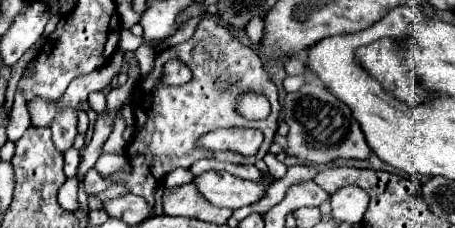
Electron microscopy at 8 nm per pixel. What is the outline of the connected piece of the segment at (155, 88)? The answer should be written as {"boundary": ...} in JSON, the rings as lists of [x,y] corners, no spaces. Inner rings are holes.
{"boundary":[[[202,19],[188,41],[156,53],[154,69],[144,79],[138,79],[132,89],[132,109],[134,109],[136,129],[134,129],[134,137],[126,145],[126,159],[128,159],[130,171],[116,171],[108,177],[102,177],[92,167],[84,177],[84,187],[86,187],[86,193],[92,195],[92,193],[106,191],[114,183],[122,183],[130,193],[144,197],[148,205],[152,207],[156,203],[154,193],[160,189],[160,181],[164,181],[164,177],[176,167],[190,167],[192,163],[204,157],[214,157],[214,159],[230,161],[230,163],[254,163],[256,159],[262,159],[268,153],[268,147],[272,145],[272,139],[278,129],[278,115],[282,111],[278,101],[278,89],[270,73],[266,71],[264,61],[256,55],[256,51],[250,45],[244,45],[232,29],[220,25],[214,19]],[[172,57],[178,57],[186,65],[190,65],[194,73],[190,83],[182,87],[164,87],[160,83],[162,65]],[[246,93],[260,93],[270,101],[272,111],[266,119],[248,121],[238,113],[236,109],[238,97]],[[218,127],[260,129],[264,133],[264,143],[260,151],[252,157],[244,157],[238,153],[212,153],[212,151],[194,147],[196,139],[202,133],[208,133]]]}

